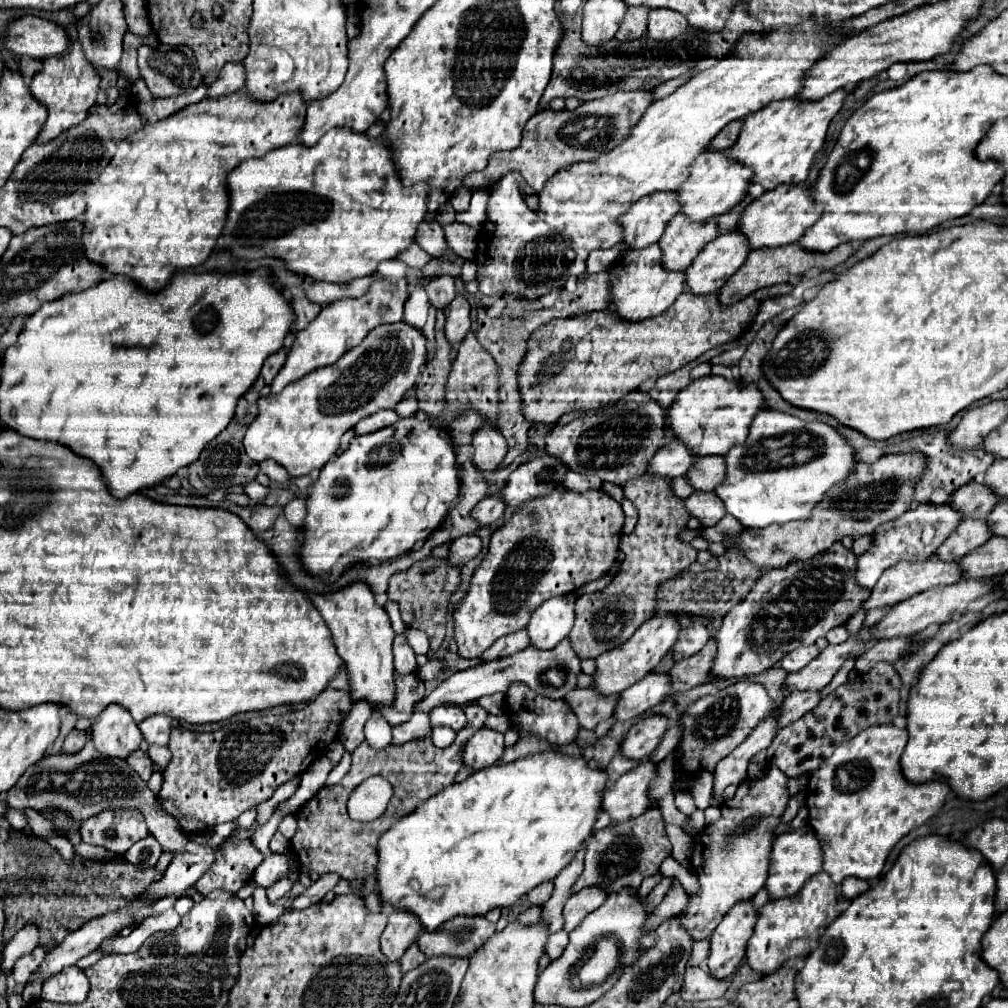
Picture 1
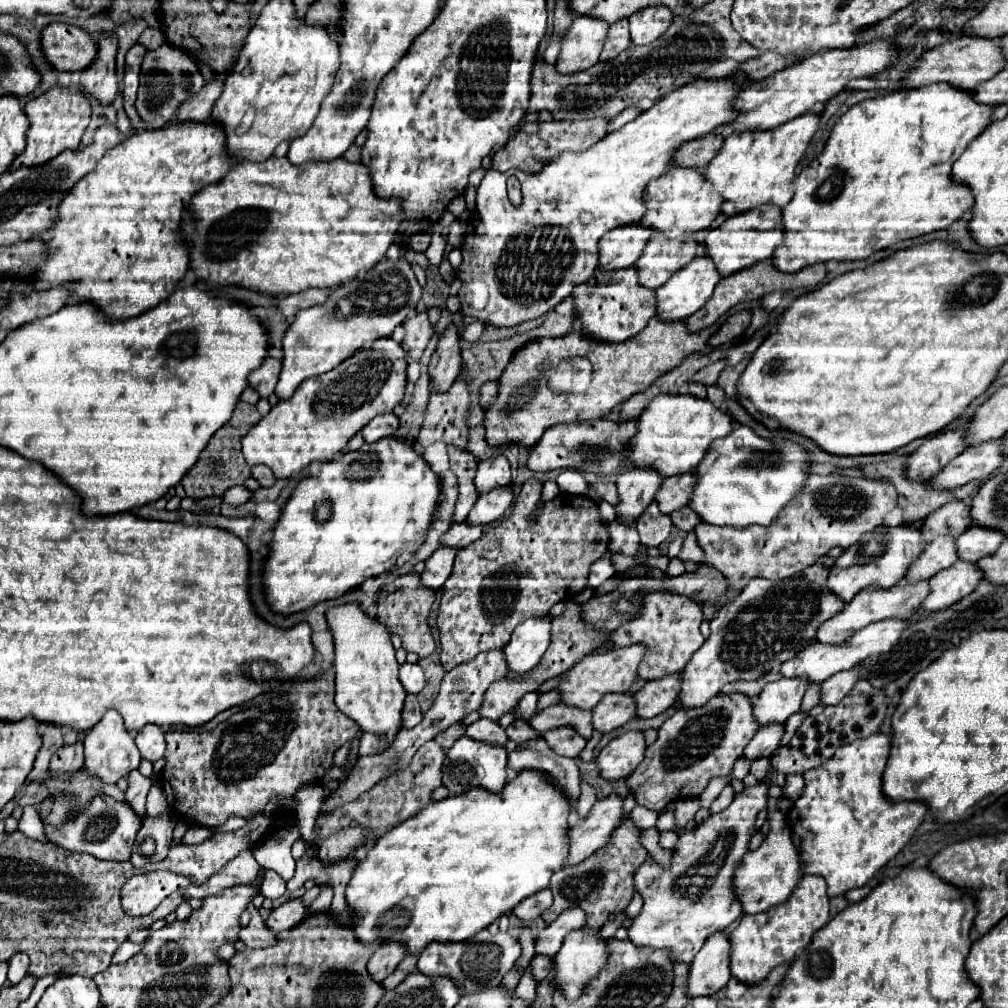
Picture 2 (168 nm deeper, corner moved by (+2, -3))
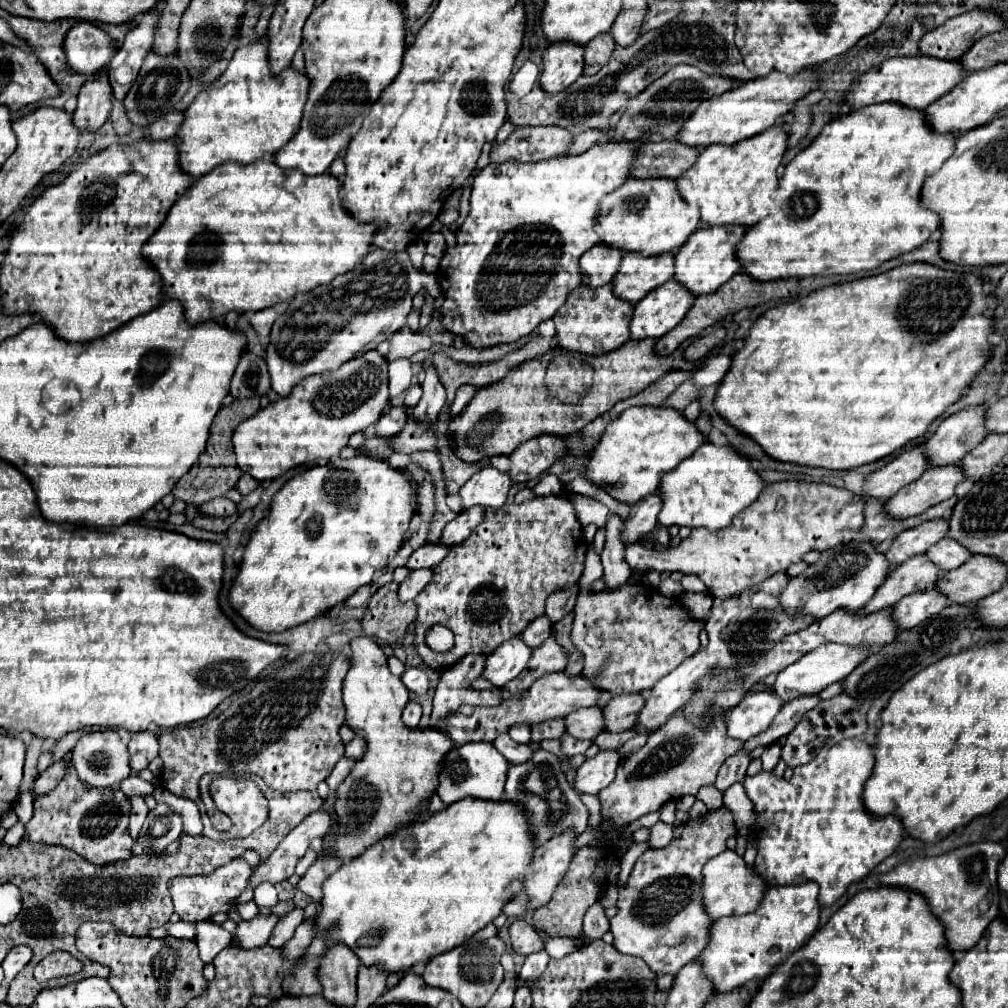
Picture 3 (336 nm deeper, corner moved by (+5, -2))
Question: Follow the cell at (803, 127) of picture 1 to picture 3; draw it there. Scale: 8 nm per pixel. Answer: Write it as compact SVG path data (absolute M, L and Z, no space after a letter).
M779 126L767 128L741 144L707 146L699 152L697 162L677 178L677 188L689 206L701 210L701 222L709 226L755 226L763 216L777 208L781 178L777 176L777 166L781 166L785 150L787 134Z

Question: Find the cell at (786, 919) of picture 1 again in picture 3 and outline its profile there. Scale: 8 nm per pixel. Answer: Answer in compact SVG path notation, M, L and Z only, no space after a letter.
M815 882L769 888L757 910L743 916L725 916L715 920L709 926L709 942L699 956L703 976L711 980L713 990L725 994L749 980L765 978L779 962L783 962L785 956L801 948L819 924L817 894L819 886Z

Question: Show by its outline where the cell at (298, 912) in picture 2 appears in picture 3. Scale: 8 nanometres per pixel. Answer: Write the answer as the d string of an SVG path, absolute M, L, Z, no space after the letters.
M255 916L253 920L247 922L239 922L237 930L233 934L231 944L237 944L237 948L257 948L257 946L265 946L269 940L271 930L277 924L277 916Z

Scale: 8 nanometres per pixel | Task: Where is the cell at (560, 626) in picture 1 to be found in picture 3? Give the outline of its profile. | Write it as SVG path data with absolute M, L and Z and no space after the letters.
M515 636L501 644L485 658L483 678L489 680L495 688L505 688L505 684L517 678L531 658L531 648L527 648L521 636Z

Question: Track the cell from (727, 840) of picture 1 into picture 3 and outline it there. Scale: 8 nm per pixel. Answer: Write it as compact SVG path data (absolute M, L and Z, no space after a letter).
M721 808L683 824L675 832L675 838L671 840L669 846L661 850L645 850L635 862L635 868L627 880L627 886L619 890L619 900L615 904L617 914L609 920L611 932L615 936L613 946L621 954L643 958L657 976L663 976L663 974L675 976L685 964L697 960L697 956L701 954L701 948L705 948L709 940L709 922L711 922L701 904L701 870L707 860L715 858L727 848L725 842L733 834L735 834L733 814L727 808Z

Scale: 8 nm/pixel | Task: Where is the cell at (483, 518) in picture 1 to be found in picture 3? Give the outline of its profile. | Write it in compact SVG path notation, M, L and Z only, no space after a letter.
M425 544L425 546L417 548L417 550L409 556L405 568L409 568L409 570L417 570L417 568L433 568L433 566L437 566L437 564L445 558L447 550L449 550L449 546Z

